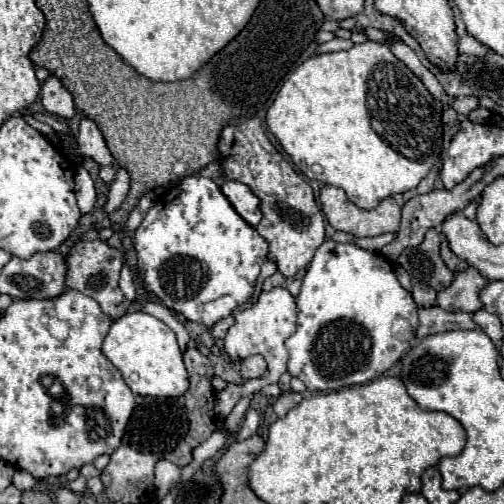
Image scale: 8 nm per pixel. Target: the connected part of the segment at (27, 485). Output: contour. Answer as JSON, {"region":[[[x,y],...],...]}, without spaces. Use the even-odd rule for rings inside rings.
{"region":[[[15,470],[15,474],[13,474],[13,484],[19,488],[19,490],[31,490],[31,488],[35,488],[35,478],[29,474],[29,472],[25,472],[25,470]]]}

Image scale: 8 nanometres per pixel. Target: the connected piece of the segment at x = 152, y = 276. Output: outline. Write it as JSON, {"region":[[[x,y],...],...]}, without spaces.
{"region":[[[197,174],[185,176],[179,186],[165,194],[145,214],[141,226],[135,230],[133,242],[147,290],[157,294],[169,310],[209,328],[215,326],[221,318],[227,318],[237,306],[245,304],[253,296],[261,264],[269,256],[269,244],[265,238],[261,238],[257,230],[249,226],[237,214],[237,210],[233,210],[233,206],[229,206],[229,200],[225,194],[221,194],[219,184]]]}

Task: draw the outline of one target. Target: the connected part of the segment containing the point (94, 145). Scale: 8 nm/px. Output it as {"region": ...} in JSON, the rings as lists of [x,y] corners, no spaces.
{"region":[[[81,116],[81,124],[79,124],[79,132],[76,137],[77,152],[79,156],[89,156],[93,158],[99,166],[101,166],[101,178],[111,184],[115,180],[115,172],[117,168],[113,166],[113,156],[109,152],[109,148],[105,146],[105,140],[103,140],[103,134],[101,130],[97,128],[97,124],[87,118],[87,116]]]}

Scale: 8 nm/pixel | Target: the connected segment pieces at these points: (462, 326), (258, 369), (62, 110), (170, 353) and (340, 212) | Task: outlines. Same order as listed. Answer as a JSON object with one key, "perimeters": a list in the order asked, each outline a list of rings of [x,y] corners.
{"perimeters":[[[[439,306],[419,308],[419,328],[417,338],[427,338],[429,334],[449,332],[449,330],[475,330],[477,324],[469,312],[447,312]]],[[[257,354],[257,356],[249,356],[241,362],[241,378],[249,380],[249,378],[261,378],[267,370],[265,360]]],[[[49,76],[41,84],[41,102],[47,112],[59,118],[71,118],[75,114],[75,104],[71,92],[61,84],[57,76]]],[[[137,310],[113,320],[103,342],[103,352],[115,368],[121,370],[129,388],[139,396],[175,398],[189,388],[189,376],[173,330],[151,314]]],[[[323,186],[319,202],[327,222],[335,230],[343,230],[353,236],[363,238],[397,232],[401,224],[401,206],[393,198],[385,198],[375,210],[363,210],[349,202],[341,188]]]]}

